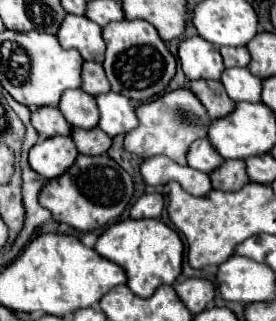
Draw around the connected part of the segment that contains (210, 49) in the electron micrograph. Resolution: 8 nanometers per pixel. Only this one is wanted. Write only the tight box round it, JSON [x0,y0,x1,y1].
[179,37,225,81]

